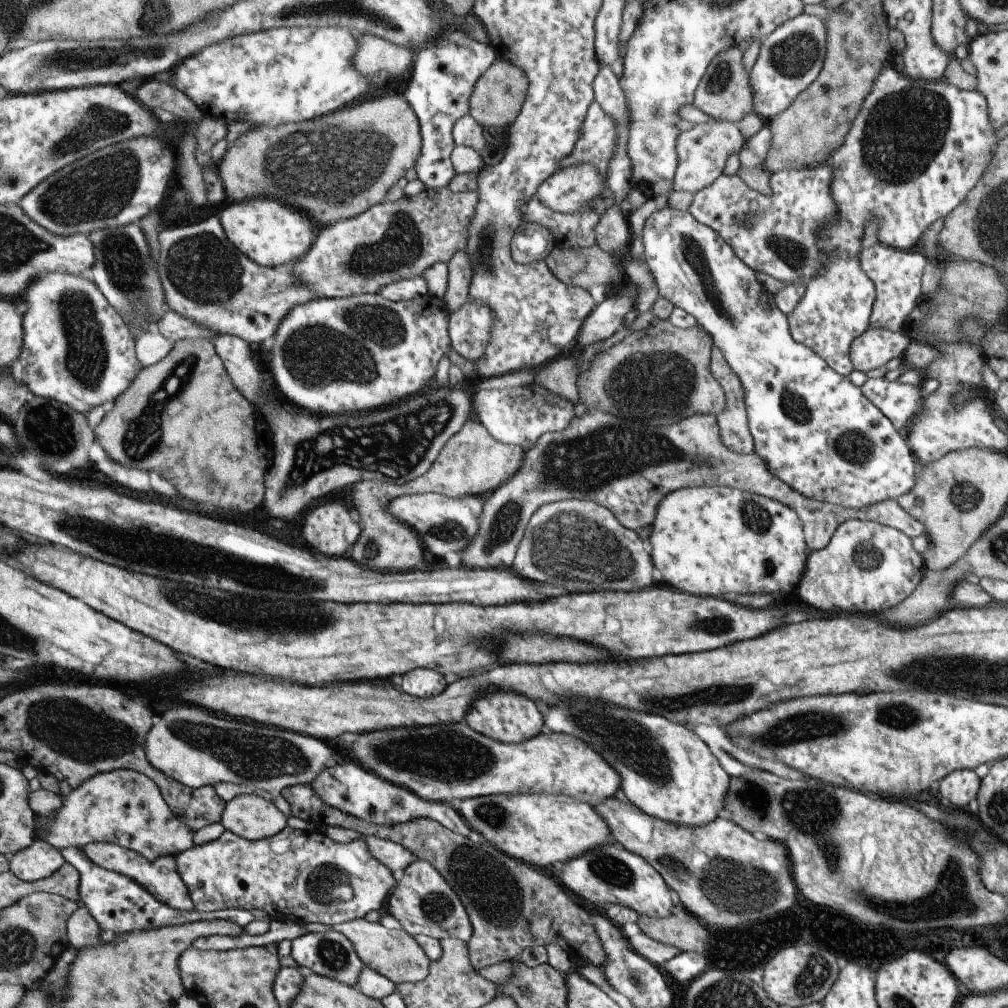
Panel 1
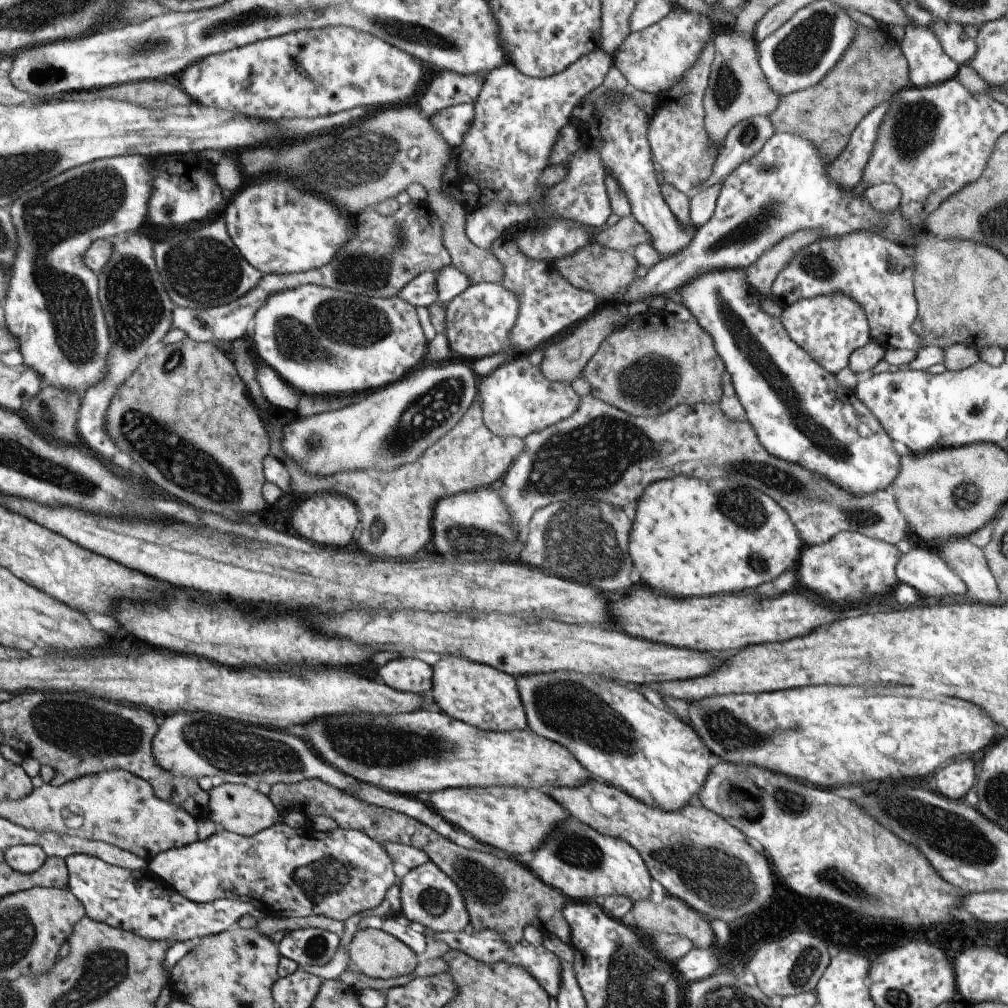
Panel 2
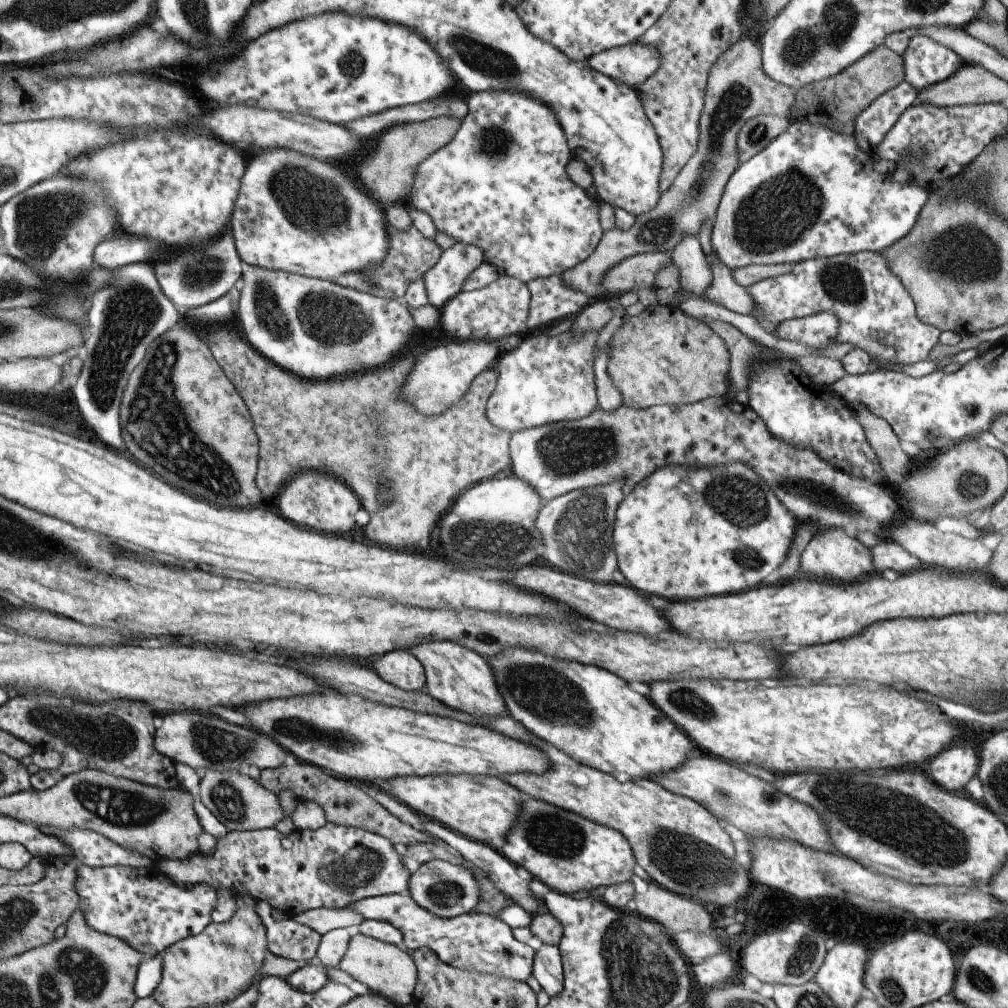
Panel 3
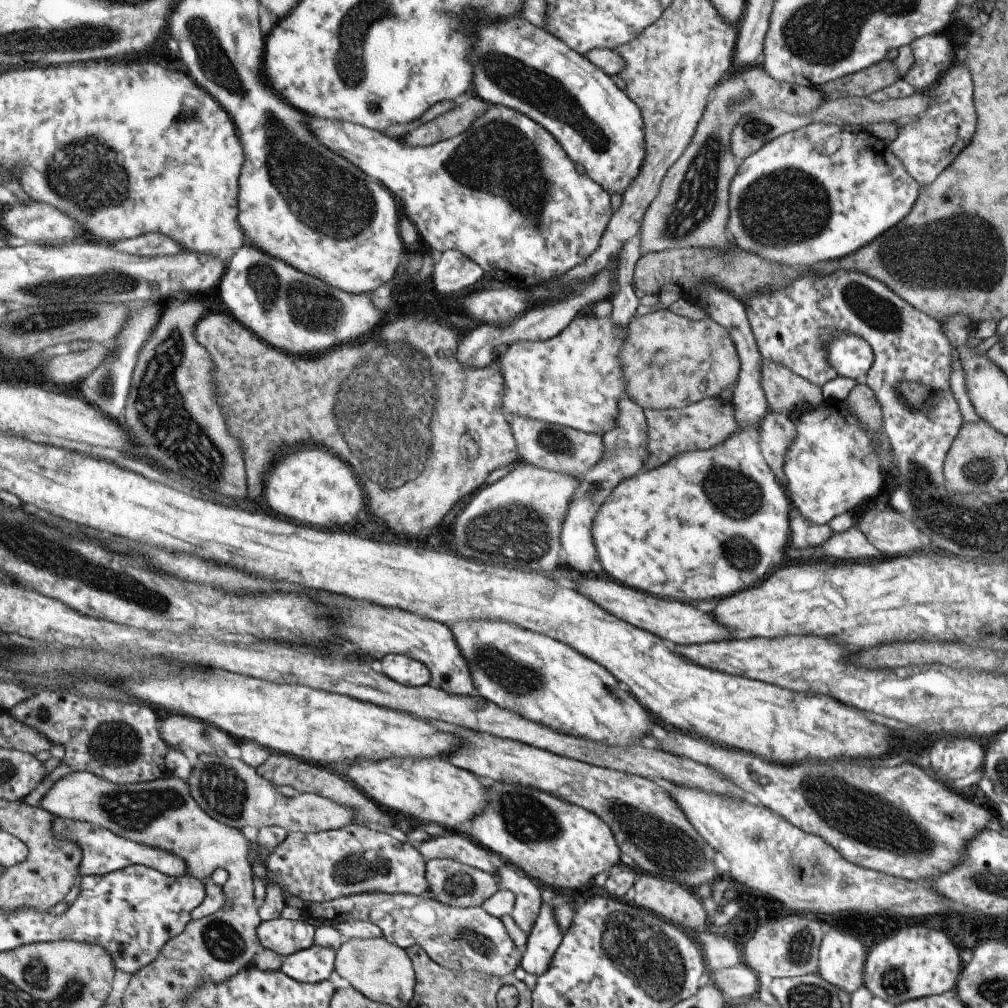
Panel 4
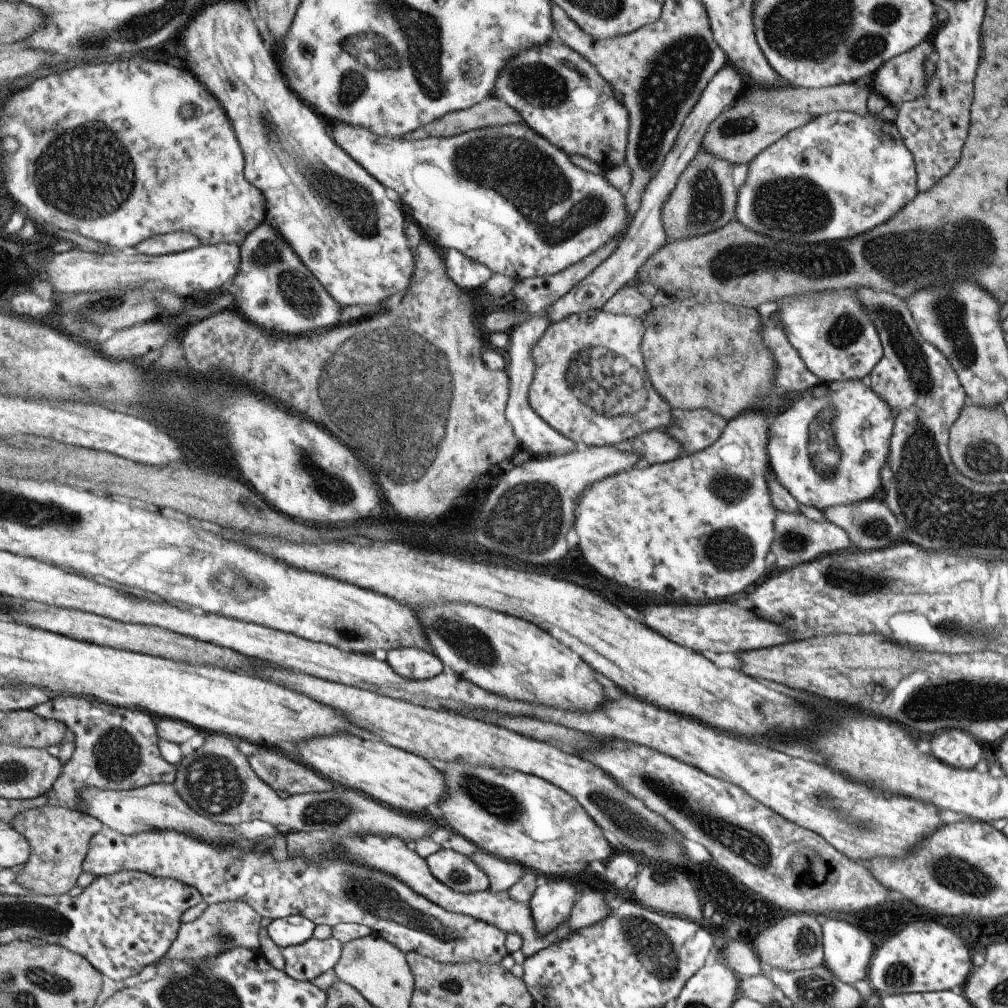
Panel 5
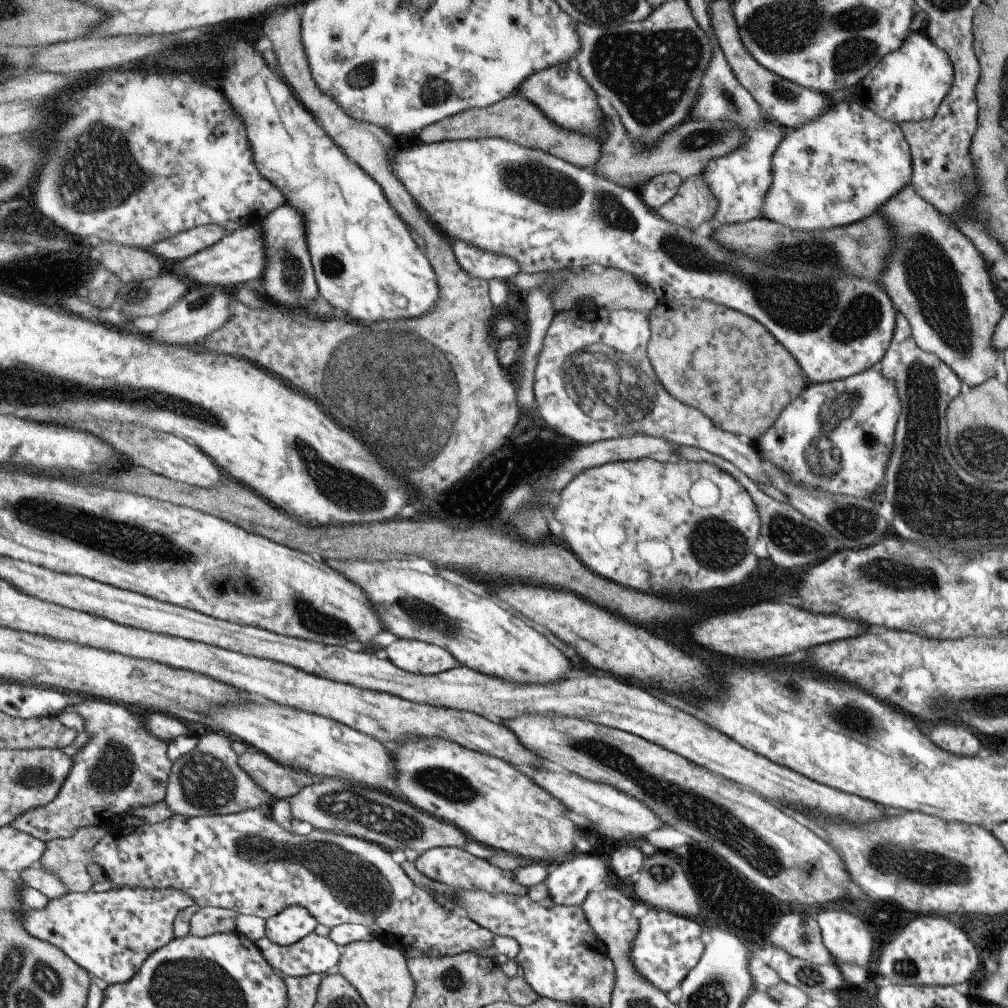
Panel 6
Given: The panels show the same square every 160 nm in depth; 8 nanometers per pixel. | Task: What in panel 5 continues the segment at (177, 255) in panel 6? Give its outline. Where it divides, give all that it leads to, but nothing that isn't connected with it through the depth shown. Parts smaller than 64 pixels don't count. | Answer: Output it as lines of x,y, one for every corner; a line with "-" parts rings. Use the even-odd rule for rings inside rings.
177,231
144,240
144,242
135,246
133,251
142,255
159,256
188,251
199,245
201,245
200,238
197,238
197,235
185,231

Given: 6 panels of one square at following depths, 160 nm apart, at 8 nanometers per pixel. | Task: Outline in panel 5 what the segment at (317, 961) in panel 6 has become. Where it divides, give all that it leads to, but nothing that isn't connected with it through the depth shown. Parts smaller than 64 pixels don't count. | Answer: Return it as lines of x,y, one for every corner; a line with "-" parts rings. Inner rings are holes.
335,938
309,939
300,945
281,948
285,958
285,970
300,981
312,981
322,974
333,971
342,957
344,944

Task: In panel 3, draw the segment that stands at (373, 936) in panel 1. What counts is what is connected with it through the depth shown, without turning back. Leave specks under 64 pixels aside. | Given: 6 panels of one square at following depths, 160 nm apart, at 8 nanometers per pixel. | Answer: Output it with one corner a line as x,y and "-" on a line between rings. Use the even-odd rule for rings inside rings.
357,933
349,939
349,950
340,962
341,970
379,992
379,996
402,1006
412,1002
412,992
416,983
416,968
411,958
391,943

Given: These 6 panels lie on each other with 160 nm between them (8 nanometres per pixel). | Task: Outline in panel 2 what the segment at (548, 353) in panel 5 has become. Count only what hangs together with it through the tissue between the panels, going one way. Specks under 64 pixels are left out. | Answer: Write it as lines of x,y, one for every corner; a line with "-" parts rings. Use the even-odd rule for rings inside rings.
516,356
482,377
476,394
481,405
483,424
495,436
520,439
571,416
581,398
573,392
569,383
548,381
538,366
531,366
525,358

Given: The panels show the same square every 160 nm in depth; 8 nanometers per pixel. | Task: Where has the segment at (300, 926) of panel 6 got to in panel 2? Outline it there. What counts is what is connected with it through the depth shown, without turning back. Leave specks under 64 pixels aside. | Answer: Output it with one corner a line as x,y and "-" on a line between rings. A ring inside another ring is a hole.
315,927
291,931
279,942
282,956
298,965
325,966
329,964
340,948
340,935

